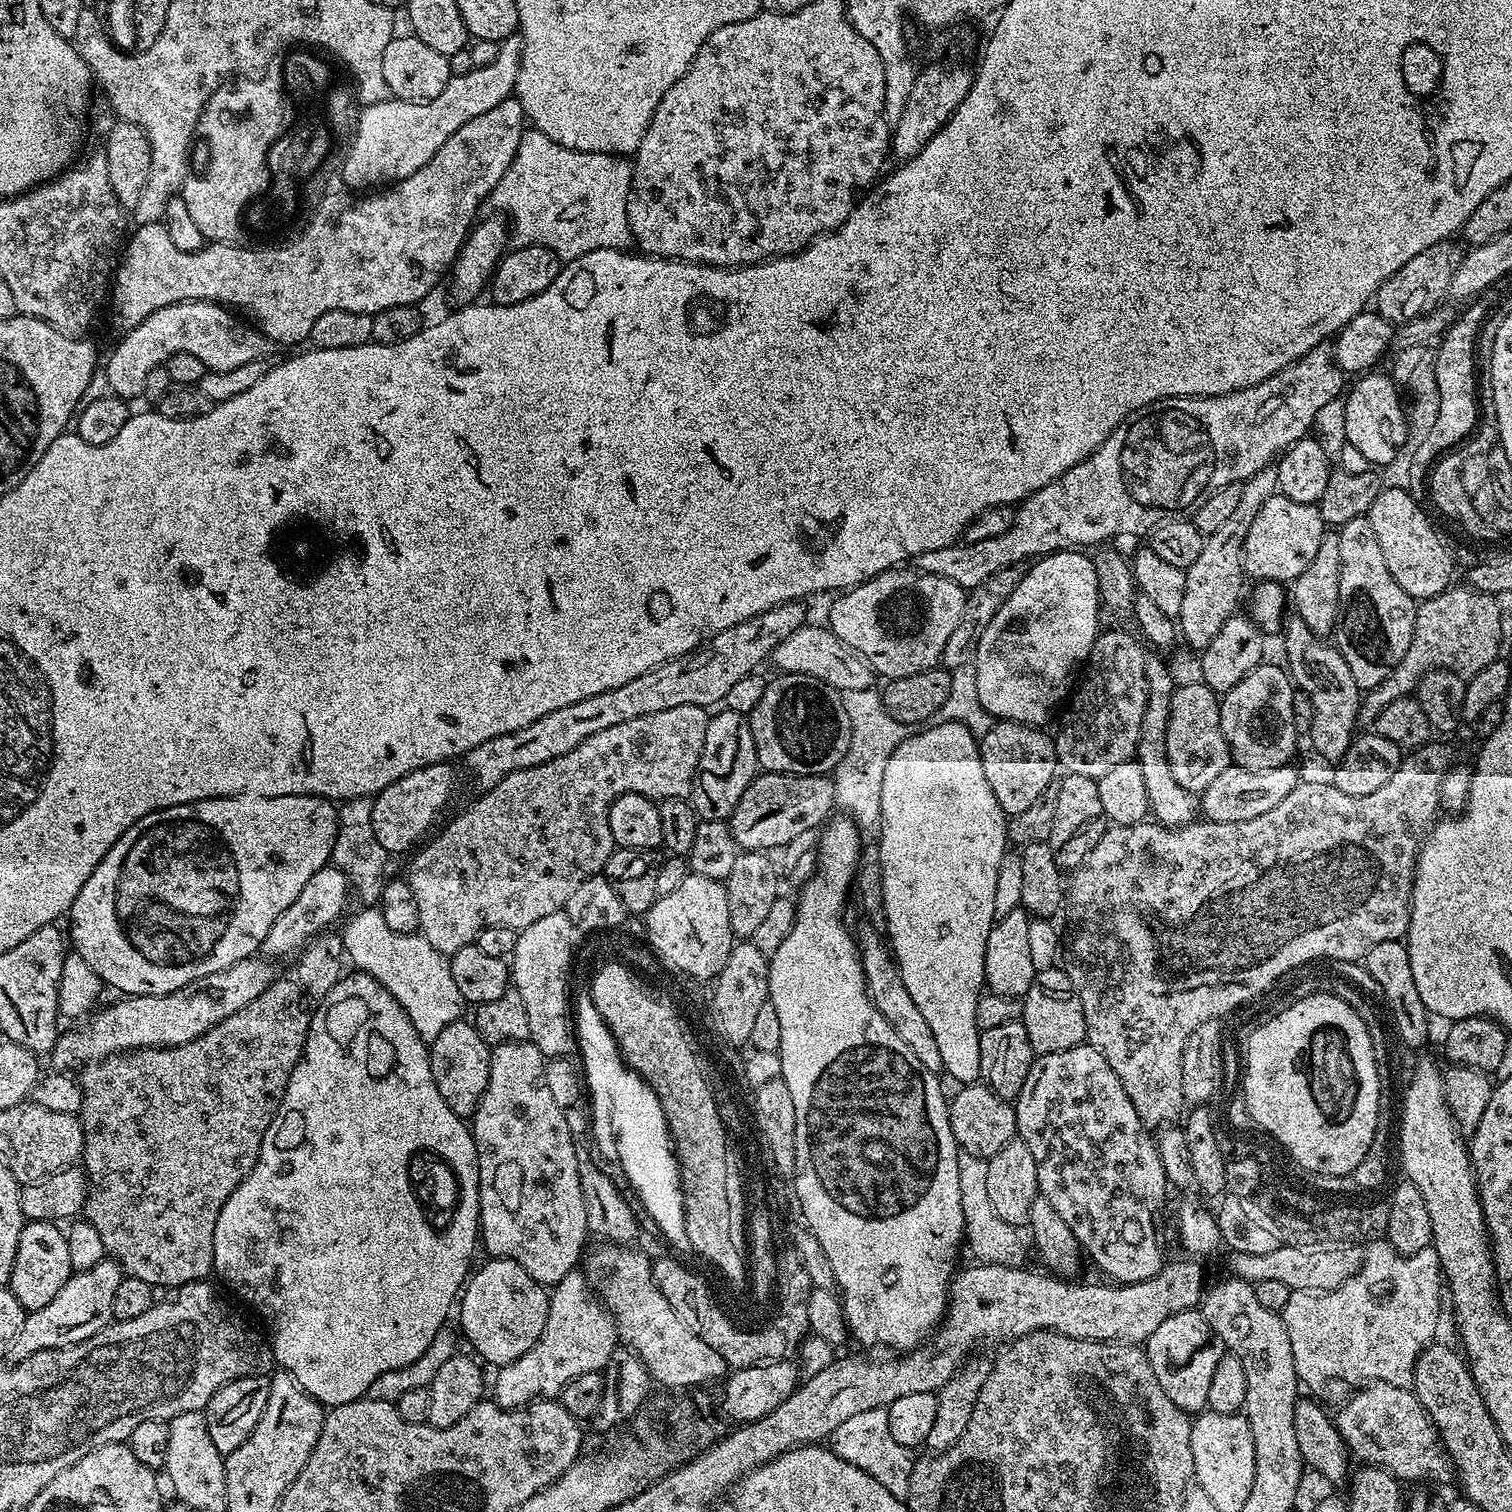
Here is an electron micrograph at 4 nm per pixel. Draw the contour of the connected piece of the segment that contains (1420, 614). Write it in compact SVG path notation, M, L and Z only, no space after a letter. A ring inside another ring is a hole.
M1450 586L1442 594L1417 603L1410 650L1406 650L1402 662L1394 666L1385 680L1363 693L1360 702L1361 725L1375 725L1378 714L1382 714L1390 702L1413 695L1416 684L1431 668L1445 668L1467 678L1478 674L1478 670L1483 670L1485 666L1490 666L1490 662L1498 659L1502 629L1496 597L1471 586L1456 587Z

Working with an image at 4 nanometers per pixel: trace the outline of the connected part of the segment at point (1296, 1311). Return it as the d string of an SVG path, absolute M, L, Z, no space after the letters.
M1387 1238L1372 1241L1364 1248L1362 1266L1342 1286L1319 1294L1290 1294L1282 1319L1286 1334L1290 1334L1297 1381L1320 1388L1331 1380L1345 1380L1351 1386L1381 1380L1411 1389L1416 1360L1435 1337L1440 1292L1442 1296L1435 1248L1401 1256Z

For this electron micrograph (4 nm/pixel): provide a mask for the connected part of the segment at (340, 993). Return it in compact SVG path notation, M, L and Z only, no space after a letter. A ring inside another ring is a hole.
M352 970L341 975L339 982L319 1001L320 1004L311 1013L308 1022L308 1037L300 1055L300 1061L294 1066L294 1074L290 1074L290 1082L286 1086L286 1094L262 1138L260 1153L256 1165L243 1182L226 1198L226 1206L218 1214L218 1222L214 1226L214 1258L212 1266L215 1275L229 1280L232 1284L244 1288L244 1296L260 1311L262 1319L268 1323L272 1331L273 1361L283 1371L289 1372L300 1383L302 1390L314 1397L325 1406L335 1406L354 1402L367 1397L374 1378L378 1378L386 1370L398 1370L402 1366L410 1366L414 1358L422 1358L426 1346L434 1342L434 1334L445 1327L448 1311L453 1311L462 1289L473 1271L472 1259L478 1252L480 1240L480 1179L478 1178L478 1162L476 1147L471 1127L442 1102L442 1094L438 1094L438 1086L434 1086L434 1074L430 1070L428 1057L429 1045L417 1034L410 1018L402 1010L400 1003L386 991L372 976L359 970ZM416 1144L432 1144L432 1148L440 1148L452 1164L456 1164L456 1172L460 1172L460 1180L464 1180L464 1192L460 1197L464 1200L464 1208L460 1208L460 1216L451 1216L443 1230L437 1230L428 1223L428 1217L418 1210L418 1202L414 1202L414 1194L410 1194L409 1184L404 1184L404 1160L408 1160L408 1152L416 1148Z

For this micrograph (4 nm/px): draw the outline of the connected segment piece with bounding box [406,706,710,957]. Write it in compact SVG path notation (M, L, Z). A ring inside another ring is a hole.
M674 706L670 710L658 710L658 714L646 714L642 718L630 718L630 722L618 722L618 726L610 726L606 730L598 730L598 734L590 734L590 738L586 738L586 742L582 742L574 750L570 750L570 754L562 754L562 758L542 762L542 766L530 766L526 770L512 772L506 778L502 778L502 782L498 782L498 786L494 786L486 793L477 795L477 800L465 812L458 813L440 833L437 831L411 857L411 859L413 858L412 865L408 868L406 879L410 890L414 890L414 898L418 902L419 935L424 936L426 942L430 942L430 946L434 946L434 950L438 950L444 956L451 957L452 953L462 950L467 944L475 944L476 935L484 928L501 924L519 930L530 926L530 922L538 922L538 918L546 918L546 914L561 911L566 898L570 898L570 894L574 894L576 887L582 886L582 882L586 882L586 878L603 873L606 862L614 851L608 811L616 799L622 794L630 794L631 792L649 796L651 800L657 802L666 798L691 797L696 767L700 761L702 746L706 742L706 726L709 719L709 709L702 706Z

